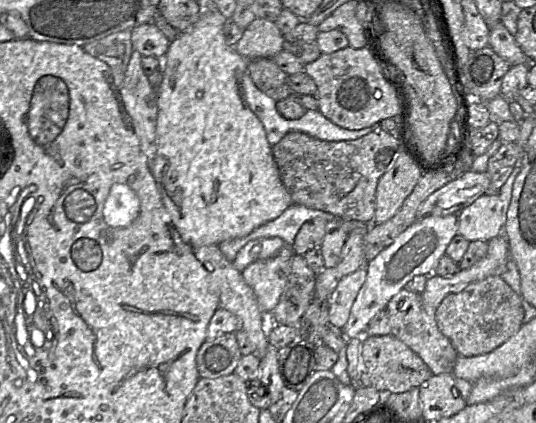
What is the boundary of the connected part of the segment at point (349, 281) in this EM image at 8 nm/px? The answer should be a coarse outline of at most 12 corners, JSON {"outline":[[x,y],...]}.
{"outline":[[367,276],[343,277],[328,299],[329,324],[342,329]]}

